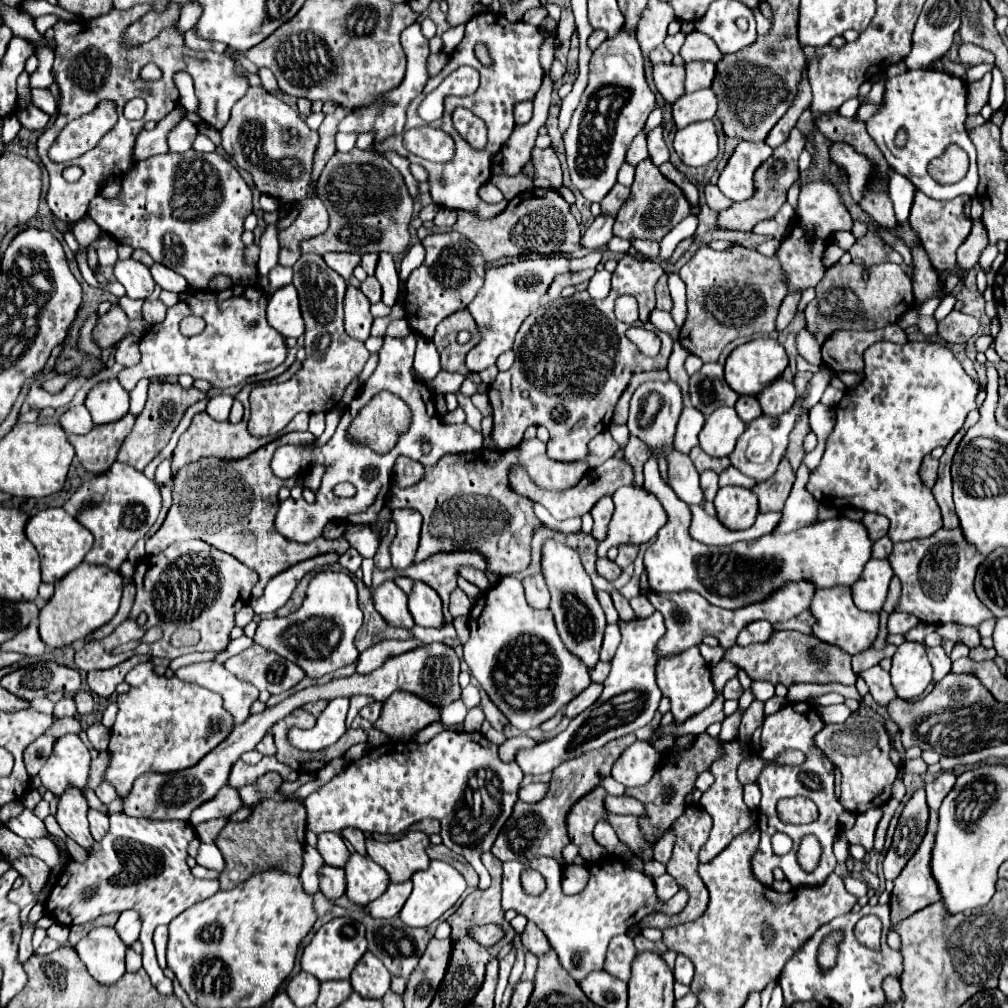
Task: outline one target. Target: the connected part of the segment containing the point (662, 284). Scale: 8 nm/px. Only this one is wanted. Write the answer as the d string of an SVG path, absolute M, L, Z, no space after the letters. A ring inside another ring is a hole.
M662 276L656 284L656 308L658 310L672 310L672 296L668 292L668 284L666 284L666 276Z

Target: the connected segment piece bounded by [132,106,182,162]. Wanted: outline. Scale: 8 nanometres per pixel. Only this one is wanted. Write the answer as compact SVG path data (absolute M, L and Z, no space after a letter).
M176 106L166 118L162 118L154 130L144 130L140 132L140 136L136 138L136 148L132 152L134 160L146 160L150 156L156 154L166 154L168 152L168 144L166 144L166 136L172 130L174 124L178 124L182 120L182 106Z

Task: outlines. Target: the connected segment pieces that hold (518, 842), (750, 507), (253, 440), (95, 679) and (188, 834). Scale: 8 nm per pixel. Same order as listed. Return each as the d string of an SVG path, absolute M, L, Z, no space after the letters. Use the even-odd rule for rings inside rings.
M628 734L624 738L608 742L604 748L596 752L586 752L580 758L572 758L564 764L560 764L550 780L550 790L544 800L536 804L516 802L512 816L508 818L508 824L500 830L500 836L496 838L496 844L492 846L492 854L506 860L534 860L540 856L552 856L556 860L562 860L562 848L570 842L566 832L566 814L572 808L574 802L578 802L584 794L588 794L594 786L600 784L602 778L610 776L612 764L618 760L618 756L636 742L634 734Z
M740 486L720 488L714 498L718 520L730 530L744 530L758 516L758 498L752 490Z
M254 383L244 386L238 392L238 400L244 404L244 418L238 424L232 424L232 422L216 422L206 412L200 412L200 414L196 414L192 418L190 428L180 436L178 446L174 450L172 474L178 472L180 468L184 468L184 464L190 464L192 460L200 460L200 458L208 458L208 456L216 456L216 458L222 458L222 460L240 460L240 458L256 452L258 448L262 448L264 444L268 444L272 440L272 436L256 438L256 436L248 434L248 419L250 418L249 395L252 388L254 388Z
M134 656L130 658L128 662L122 662L118 664L116 668L110 668L110 670L104 670L104 672L88 672L88 686L94 694L102 696L102 698L108 698L110 694L114 694L116 686L120 682L124 682L124 676L140 662L148 662L150 656Z
M114 812L110 814L108 834L100 842L92 844L88 858L80 864L74 864L72 860L64 864L60 880L48 896L48 912L64 926L92 922L108 912L124 912L130 908L140 912L144 970L148 972L154 988L170 996L174 994L172 980L164 976L156 960L152 934L160 924L170 924L176 914L220 890L218 880L198 880L192 876L190 866L186 864L188 844L192 840L194 826L186 820L148 820Z

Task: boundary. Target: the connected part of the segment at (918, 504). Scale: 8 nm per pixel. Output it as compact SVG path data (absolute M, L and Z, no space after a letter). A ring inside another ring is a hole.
M876 342L872 344L866 352L864 352L864 362L866 362L866 368L864 368L864 380L854 386L854 388L848 388L844 392L844 398L838 402L836 406L836 424L834 424L834 430L832 434L828 436L826 440L826 450L824 450L824 456L822 456L822 462L820 462L820 468L814 470L810 474L810 480L806 484L808 492L822 504L834 504L838 508L844 508L844 506L854 506L854 508L860 508L860 510L866 510L866 512L878 512L882 516L886 516L890 520L890 540L892 542L908 542L908 540L914 540L914 538L926 538L930 534L934 534L936 530L942 528L942 518L940 518L940 508L932 496L932 492L922 484L920 476L918 476L918 468L920 468L920 462L926 454L932 452L932 448L936 446L946 446L952 436L962 428L964 420L966 420L966 414L970 410L976 408L976 394L980 390L980 384L974 382L960 366L960 362L954 358L954 354L948 350L946 344L934 344L934 342L906 342L906 344L892 344L892 342Z

